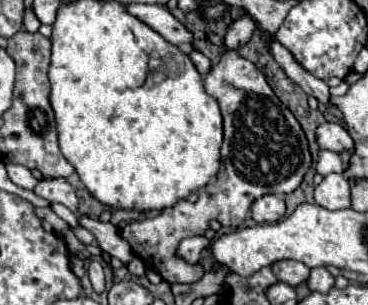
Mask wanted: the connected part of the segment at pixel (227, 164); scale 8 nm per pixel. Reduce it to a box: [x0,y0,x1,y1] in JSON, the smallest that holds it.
[120,18,312,284]

